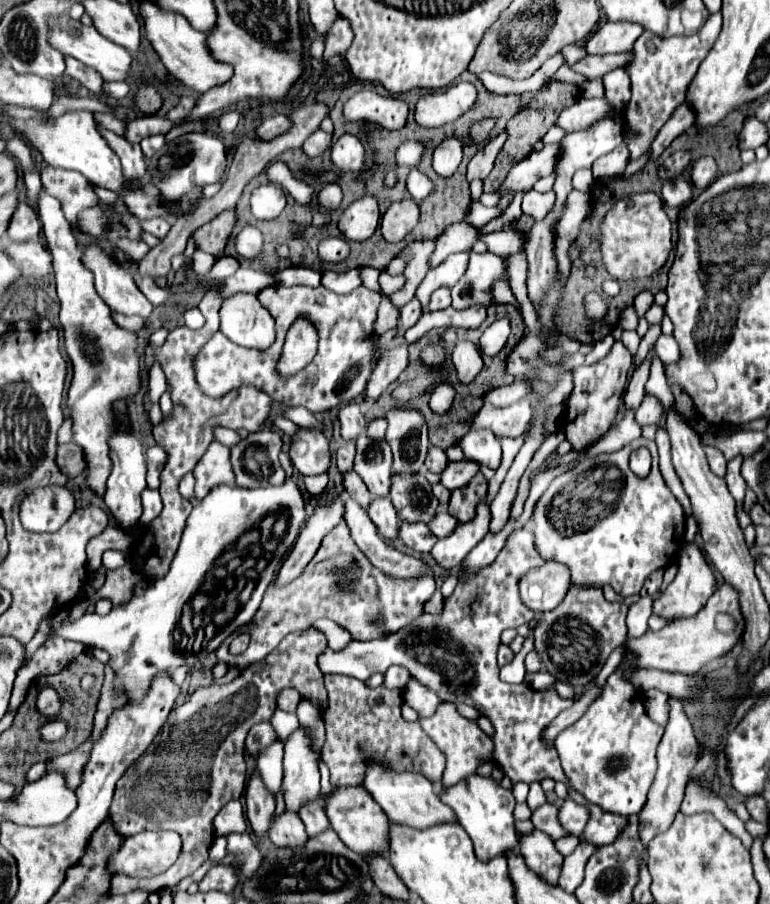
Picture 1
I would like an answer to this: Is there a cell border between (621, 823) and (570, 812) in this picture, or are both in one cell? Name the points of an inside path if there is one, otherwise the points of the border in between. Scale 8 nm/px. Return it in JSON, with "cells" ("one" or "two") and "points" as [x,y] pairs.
{"cells":"two","points":[[569,796],[574,799],[574,802],[586,806],[590,811],[588,825],[578,836]]}

